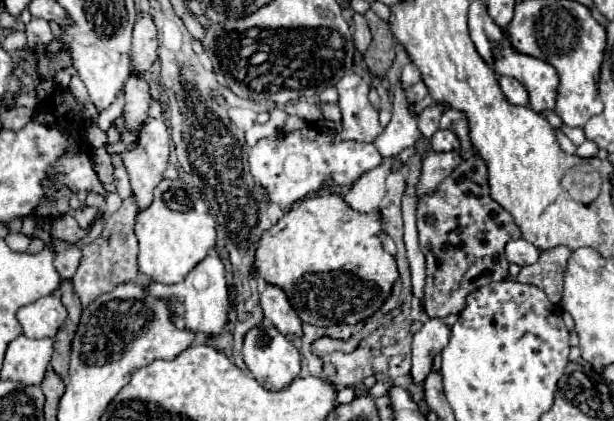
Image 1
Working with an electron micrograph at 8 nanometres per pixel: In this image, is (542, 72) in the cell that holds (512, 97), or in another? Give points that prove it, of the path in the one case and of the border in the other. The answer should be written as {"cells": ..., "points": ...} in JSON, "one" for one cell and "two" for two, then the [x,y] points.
{"cells":"two","points":[[497,76],[510,76],[520,81],[526,88],[526,91],[528,91],[529,103],[527,106]]}

